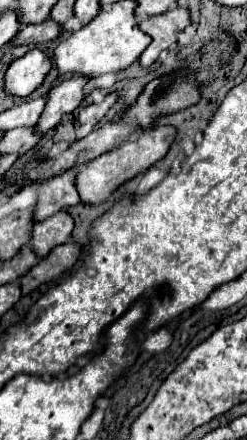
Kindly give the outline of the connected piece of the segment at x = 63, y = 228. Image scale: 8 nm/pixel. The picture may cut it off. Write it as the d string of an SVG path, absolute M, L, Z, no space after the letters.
M61 211L57 215L33 225L29 247L33 249L33 253L37 257L43 259L51 253L53 247L63 245L71 237L71 231L73 231L73 219L65 211Z

